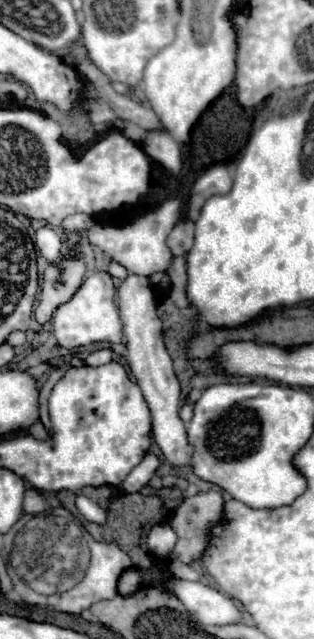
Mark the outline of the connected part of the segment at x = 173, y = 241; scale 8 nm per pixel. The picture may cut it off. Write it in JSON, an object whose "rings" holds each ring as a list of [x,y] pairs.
{"rings":[[[182,220],[174,226],[174,230],[168,236],[168,246],[174,256],[184,256],[194,244],[194,222],[192,220]]]}

